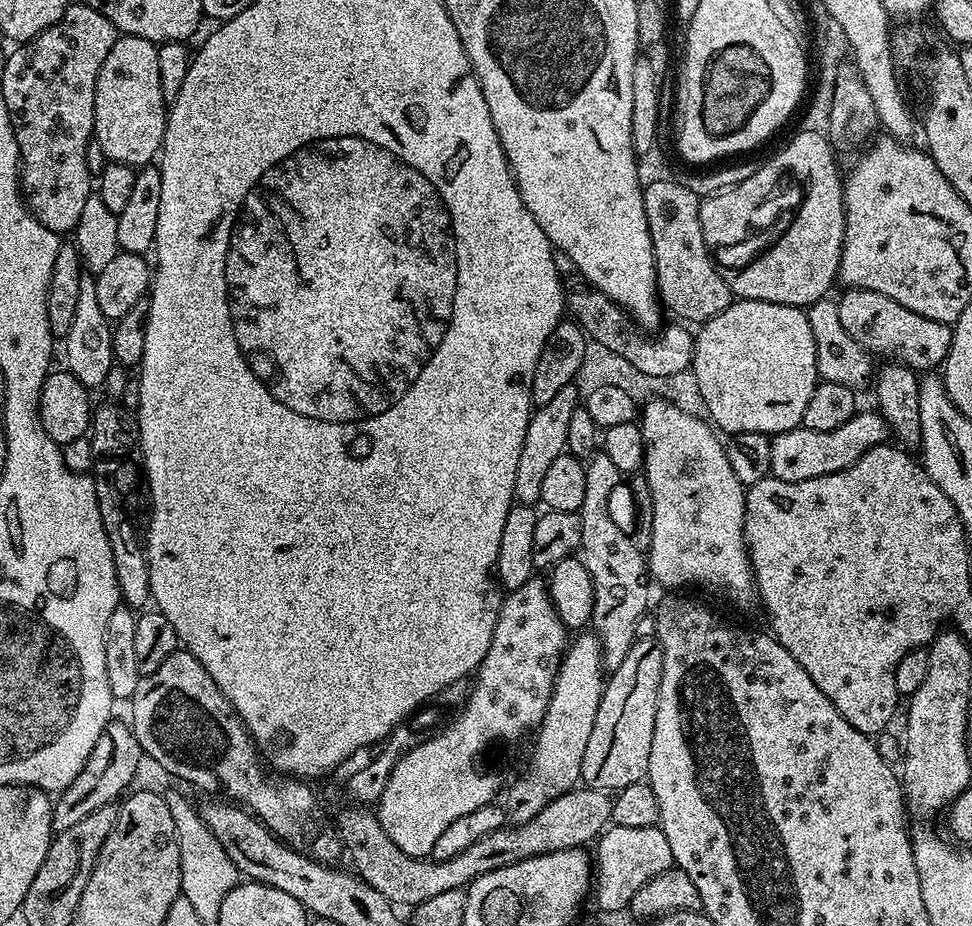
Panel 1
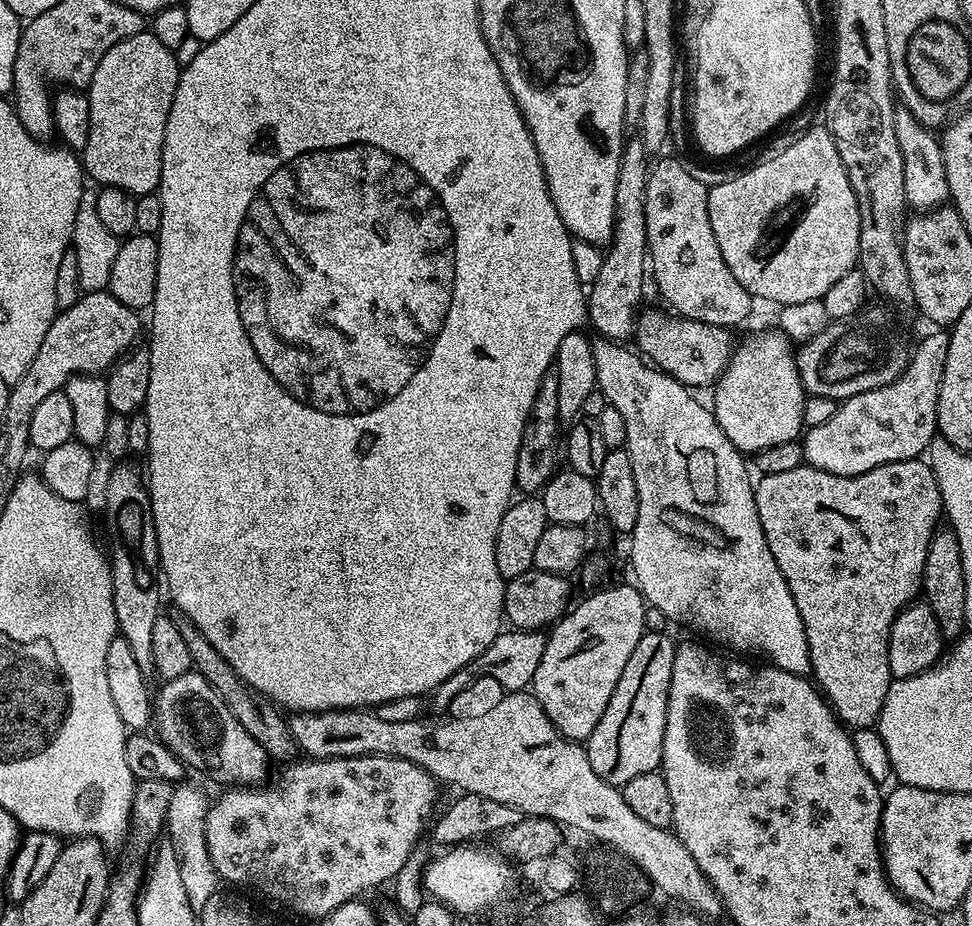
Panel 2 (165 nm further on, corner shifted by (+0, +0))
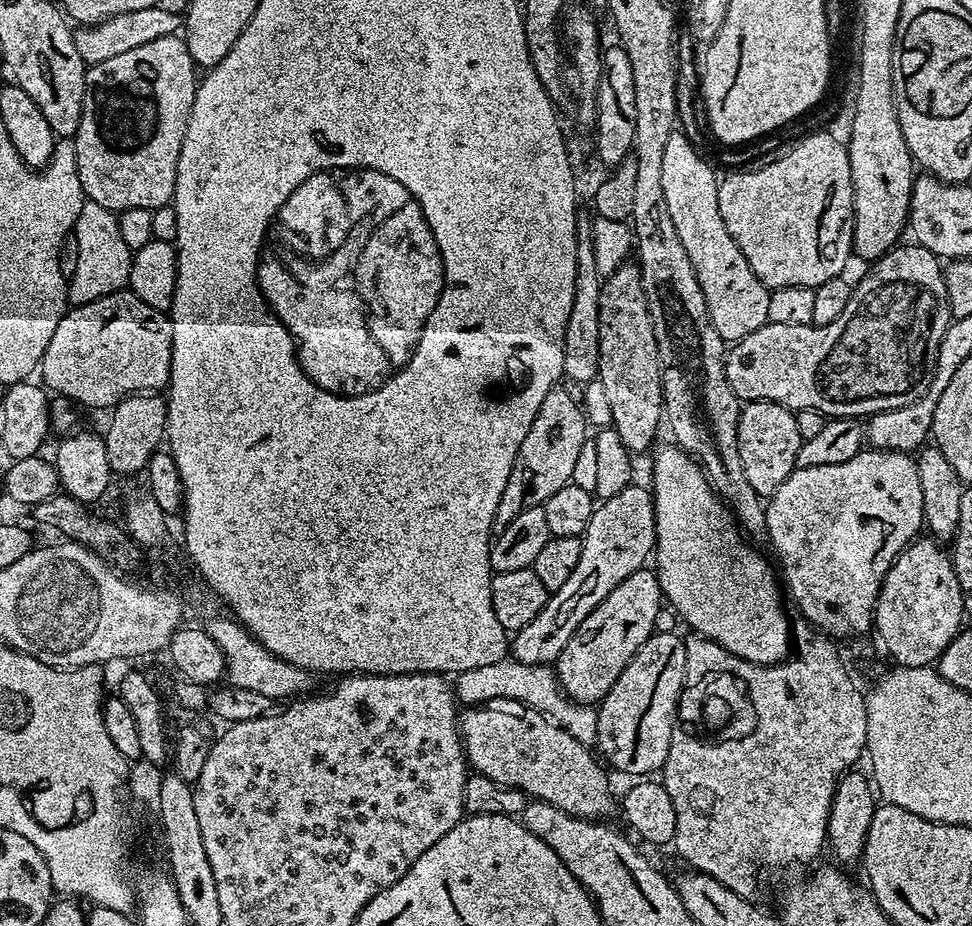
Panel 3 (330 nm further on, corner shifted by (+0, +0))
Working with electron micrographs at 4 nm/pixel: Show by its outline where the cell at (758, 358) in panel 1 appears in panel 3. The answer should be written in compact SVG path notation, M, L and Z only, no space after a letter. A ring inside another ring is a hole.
M749 400L741 407L738 418L738 450L746 482L762 498L771 496L794 471L796 455L802 443L793 409L784 408L769 400Z

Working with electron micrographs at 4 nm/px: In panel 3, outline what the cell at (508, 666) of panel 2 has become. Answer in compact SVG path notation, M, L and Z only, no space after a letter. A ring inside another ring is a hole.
M633 484L621 494L601 501L592 511L590 522L581 537L581 557L565 585L549 595L546 606L517 631L510 642L510 654L522 664L555 663L574 630L630 574L639 571L655 549L656 519L651 491Z

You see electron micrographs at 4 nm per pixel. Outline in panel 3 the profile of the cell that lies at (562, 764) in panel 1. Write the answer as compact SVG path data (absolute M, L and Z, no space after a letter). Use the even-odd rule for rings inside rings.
M639 570L630 574L574 630L566 648L554 663L560 687L569 700L589 706L599 705L604 695L618 682L618 674L626 670L630 658L650 639L654 618L662 607L660 584L655 571Z

